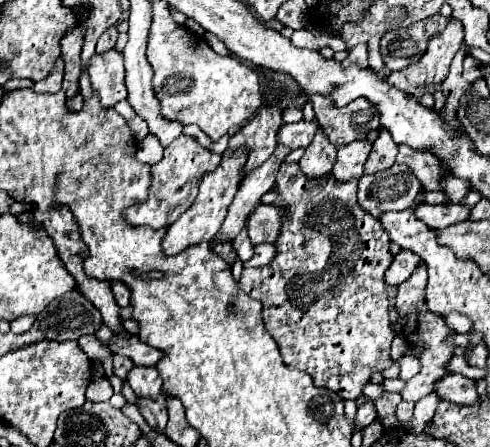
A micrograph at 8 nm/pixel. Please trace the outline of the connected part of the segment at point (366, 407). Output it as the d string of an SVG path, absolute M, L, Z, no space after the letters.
M367 401L367 403L363 403L363 405L357 409L355 429L361 431L361 429L365 429L367 425L371 425L375 419L377 419L377 409L375 409L373 401Z

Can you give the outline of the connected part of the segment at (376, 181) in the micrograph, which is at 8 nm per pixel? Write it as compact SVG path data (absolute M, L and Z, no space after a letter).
M395 163L381 173L363 175L359 179L357 201L361 201L361 209L369 215L379 217L387 211L409 209L421 189L423 185L413 177L411 169Z

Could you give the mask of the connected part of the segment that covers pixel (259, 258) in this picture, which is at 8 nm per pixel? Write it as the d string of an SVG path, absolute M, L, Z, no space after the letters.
M261 243L255 247L255 255L243 263L243 267L259 267L267 265L275 255L275 243Z

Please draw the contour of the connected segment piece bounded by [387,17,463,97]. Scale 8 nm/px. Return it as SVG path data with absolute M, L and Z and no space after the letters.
M451 17L449 25L429 39L429 49L417 63L389 73L389 85L395 85L405 93L415 93L417 97L425 91L433 91L435 85L439 85L447 77L449 63L461 49L461 45L463 25L459 19Z

